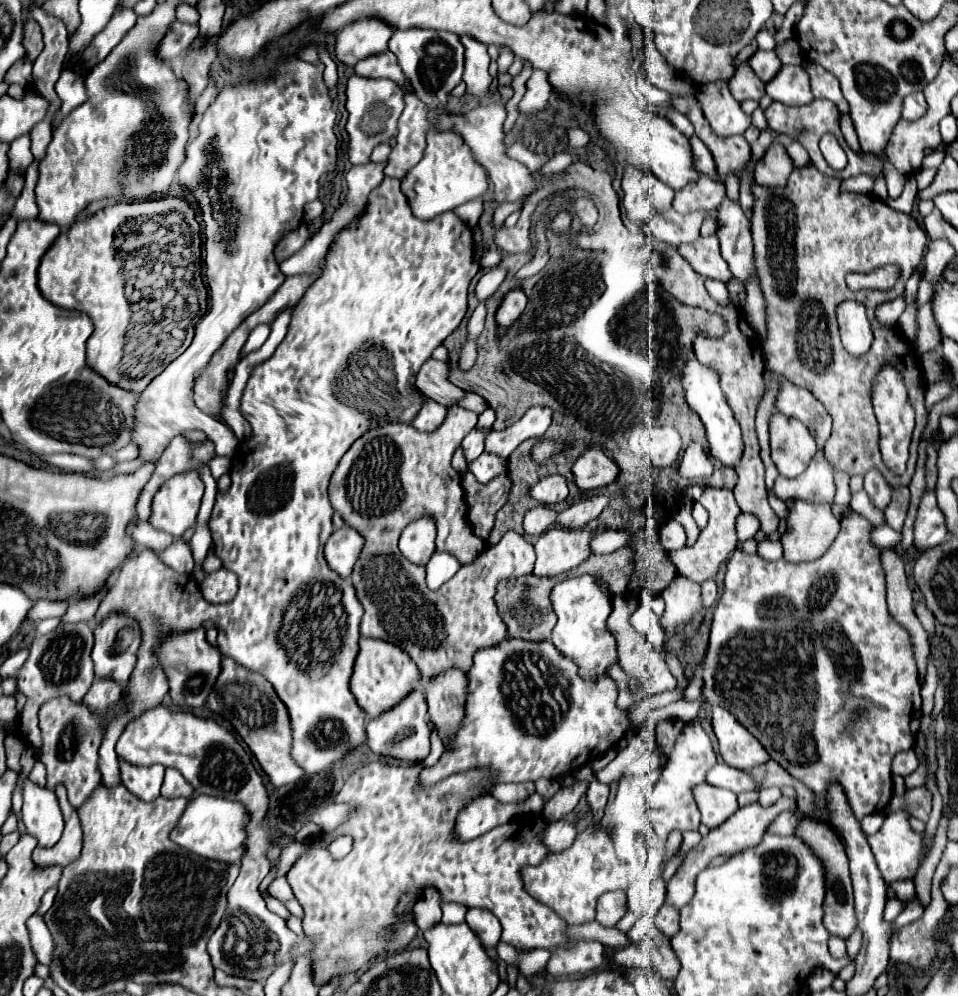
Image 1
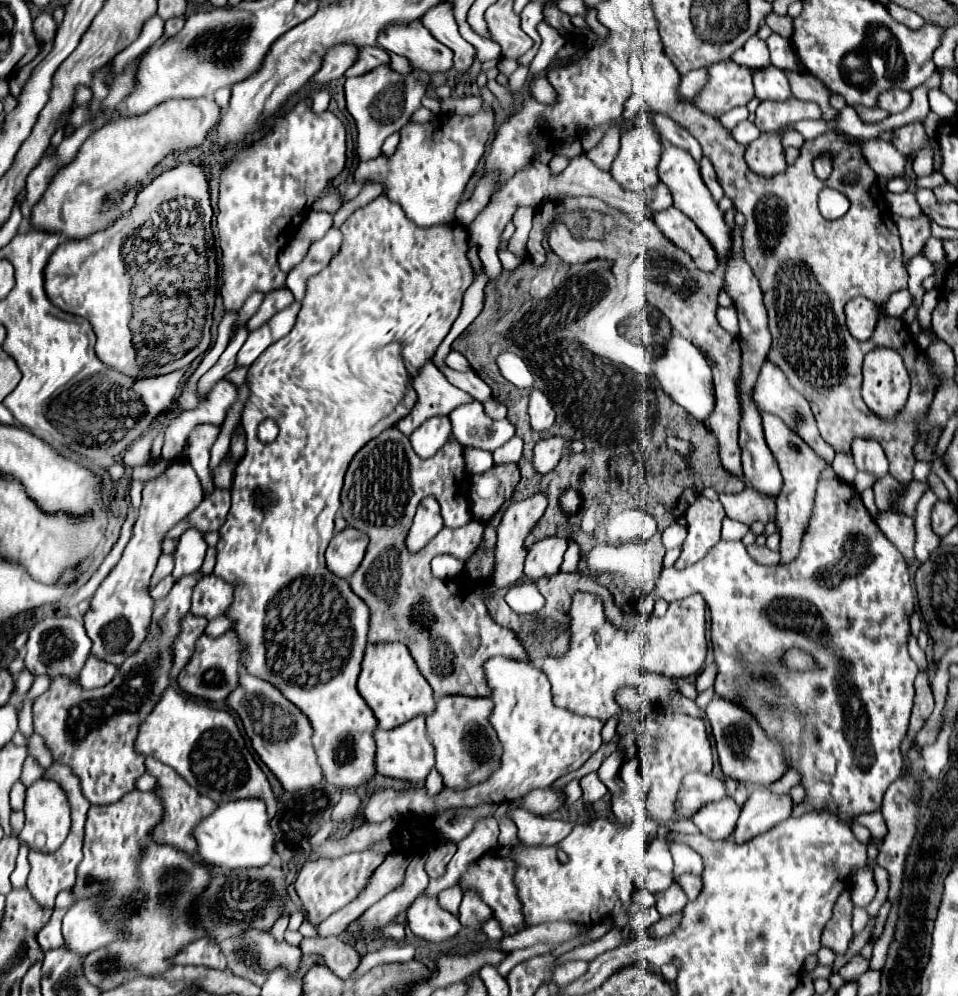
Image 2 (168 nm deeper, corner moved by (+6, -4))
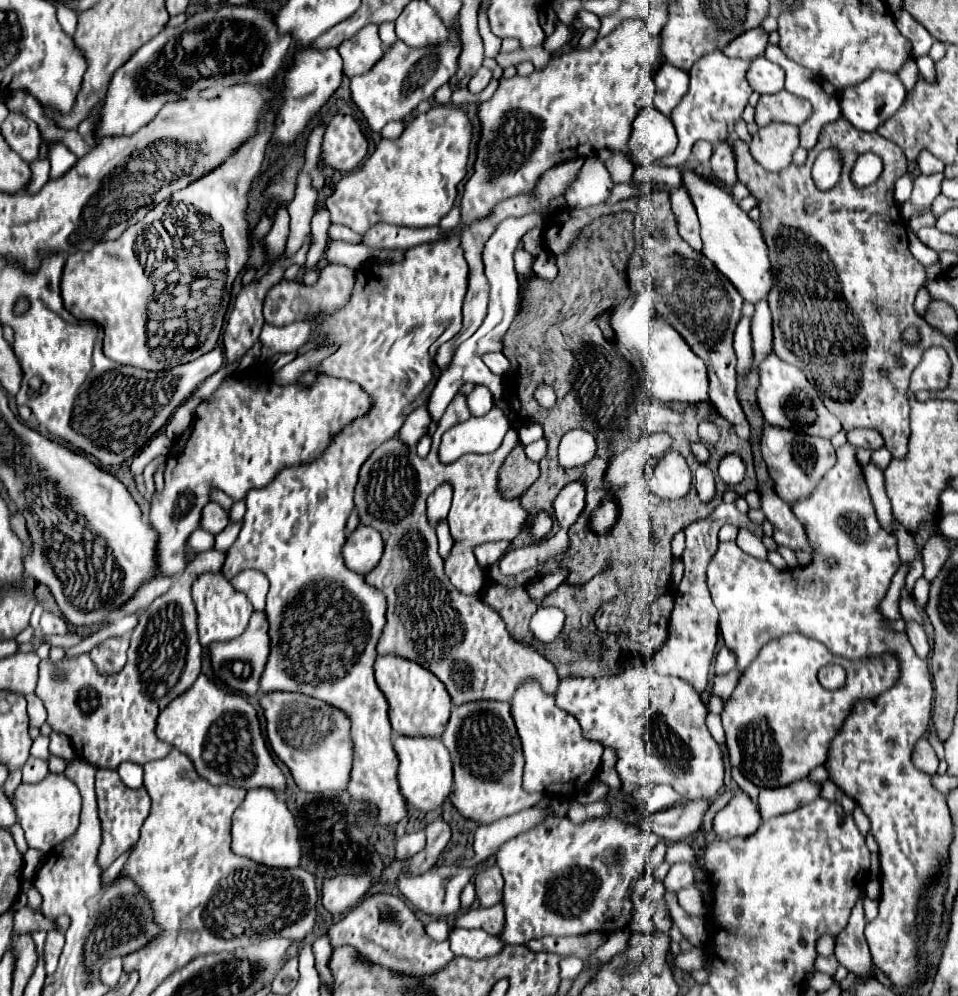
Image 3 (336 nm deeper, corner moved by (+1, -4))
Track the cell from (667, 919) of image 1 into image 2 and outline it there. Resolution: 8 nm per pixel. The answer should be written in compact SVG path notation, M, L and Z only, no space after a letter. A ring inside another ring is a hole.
M674 881L666 891L656 893L656 909L658 909L658 913L660 913L662 917L680 913L686 903L688 903L686 893L682 891L682 887L680 887L676 881Z

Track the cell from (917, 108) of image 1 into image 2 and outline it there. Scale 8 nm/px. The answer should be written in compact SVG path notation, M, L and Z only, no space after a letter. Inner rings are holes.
M898 87L894 91L884 91L878 97L878 107L886 109L888 113L900 113L910 105L912 97L908 91L898 91Z

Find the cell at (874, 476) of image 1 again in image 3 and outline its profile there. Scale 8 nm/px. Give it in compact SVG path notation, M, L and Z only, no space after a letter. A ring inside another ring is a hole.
M853 429L847 433L847 441L857 447L857 449L881 449L883 447L883 437L875 429Z

